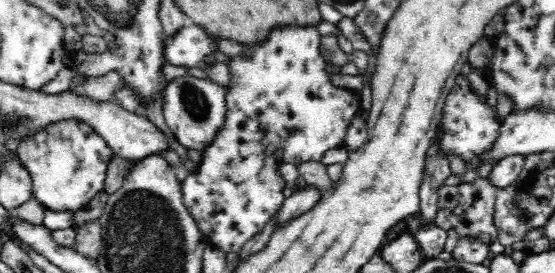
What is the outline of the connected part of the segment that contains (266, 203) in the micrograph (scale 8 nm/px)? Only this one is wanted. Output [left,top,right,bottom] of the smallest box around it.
[182,26,360,252]

